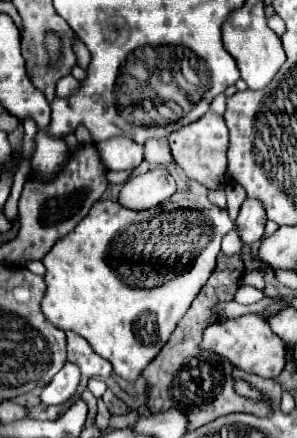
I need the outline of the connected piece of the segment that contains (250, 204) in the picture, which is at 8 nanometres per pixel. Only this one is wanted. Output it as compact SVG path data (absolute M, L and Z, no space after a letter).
M247 198L239 210L239 216L235 220L237 224L237 234L245 244L253 244L259 242L263 236L263 228L265 228L265 210L261 206L259 200L255 198Z

